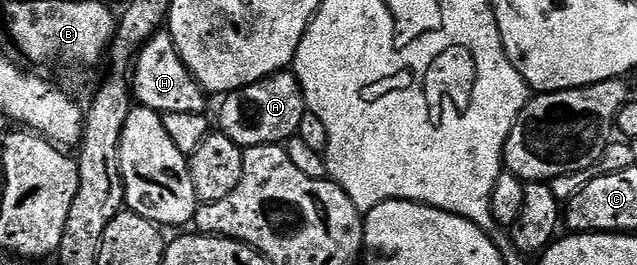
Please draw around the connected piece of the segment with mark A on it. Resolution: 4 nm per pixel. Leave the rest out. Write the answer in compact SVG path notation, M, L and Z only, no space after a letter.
M288 69L276 71L270 77L258 81L254 85L223 96L221 103L224 104L220 107L219 130L223 131L226 137L230 137L230 141L234 141L238 146L243 148L257 147L258 145L266 145L267 143L275 143L277 145L287 144L288 140L299 132L300 122L306 114L302 85L298 81L296 74Z

